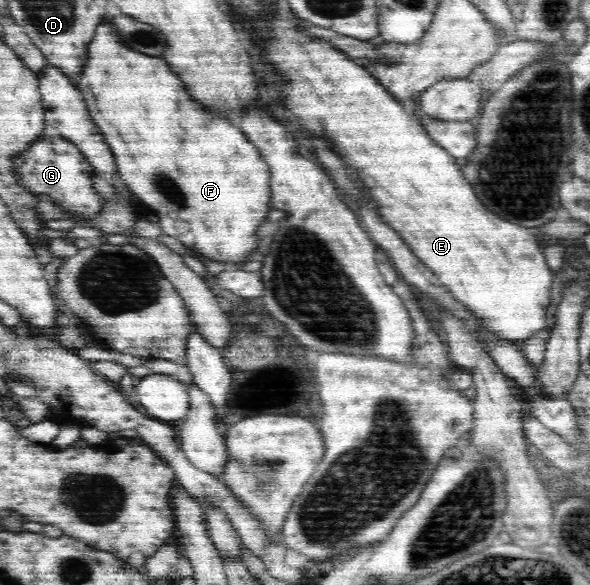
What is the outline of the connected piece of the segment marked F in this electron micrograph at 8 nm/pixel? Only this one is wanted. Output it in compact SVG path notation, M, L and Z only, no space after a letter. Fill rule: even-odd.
M110 16L106 23L97 26L98 34L95 34L94 42L90 43L90 70L86 70L86 74L82 74L82 90L80 92L86 101L88 111L90 111L91 120L94 121L103 140L106 141L111 156L114 156L120 178L124 179L128 190L146 204L152 213L156 214L158 225L163 229L164 234L178 238L184 246L198 250L200 254L208 256L210 260L224 260L224 262L236 265L243 263L246 256L258 246L254 234L270 210L268 202L270 202L271 193L271 174L266 161L263 160L254 143L238 128L234 128L230 122L218 122L218 118L206 118L206 114L202 114L202 110L198 110L198 106L194 106L194 102L190 102L190 96L182 90L182 82L178 82L178 78L174 78L174 74L170 74L170 70L166 70L166 62L162 62L162 58L152 58L152 56L138 54L136 50L126 50L124 44L121 44L114 36L115 32L113 32L113 26L109 20Z

